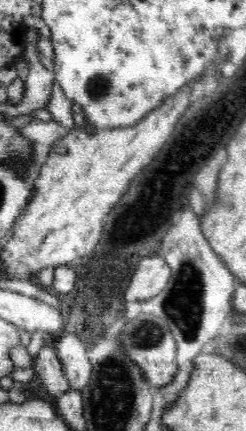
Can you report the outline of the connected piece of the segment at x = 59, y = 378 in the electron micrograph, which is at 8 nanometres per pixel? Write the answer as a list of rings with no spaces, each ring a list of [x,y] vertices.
[[[44,345],[37,356],[34,358],[34,369],[42,379],[44,388],[41,394],[49,399],[57,399],[62,393],[65,393],[69,387],[69,380],[62,371],[62,365],[59,356],[55,352],[53,345]]]

